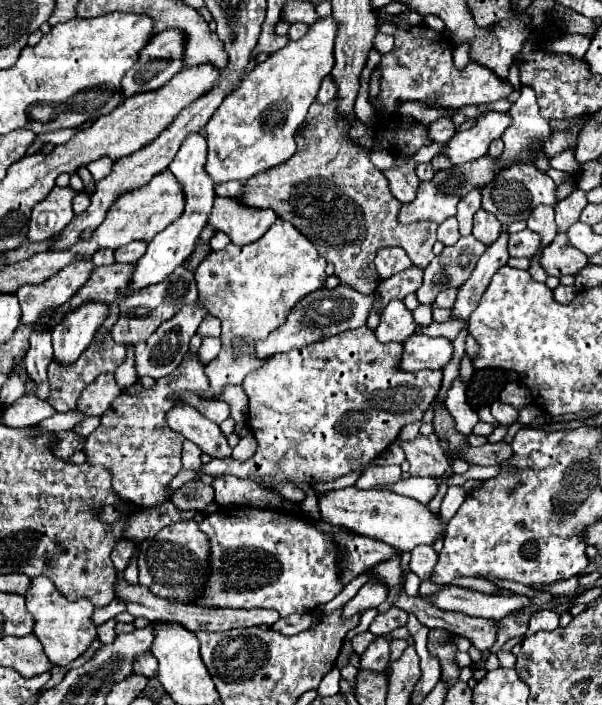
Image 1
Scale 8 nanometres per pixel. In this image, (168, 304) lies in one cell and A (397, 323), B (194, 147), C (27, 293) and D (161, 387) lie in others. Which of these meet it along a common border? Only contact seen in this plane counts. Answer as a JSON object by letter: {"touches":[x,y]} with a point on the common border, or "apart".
{"A":"apart","B":{"touches":[140,289]},"C":"apart","D":"apart"}

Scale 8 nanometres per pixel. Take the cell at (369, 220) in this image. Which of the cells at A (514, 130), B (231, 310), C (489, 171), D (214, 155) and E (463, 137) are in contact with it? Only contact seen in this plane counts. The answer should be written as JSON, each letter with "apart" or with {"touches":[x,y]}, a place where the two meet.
{"A":"apart","B":{"touches":[305,237]},"C":{"touches":[414,221]},"D":{"touches":[292,155]},"E":"apart"}

